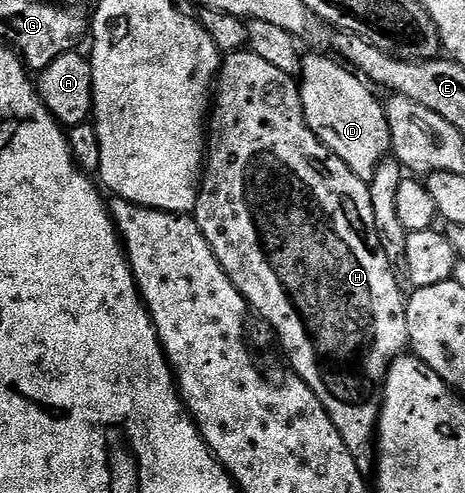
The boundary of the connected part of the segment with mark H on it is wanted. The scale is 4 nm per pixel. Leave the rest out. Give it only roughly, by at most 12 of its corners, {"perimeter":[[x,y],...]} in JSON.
{"perimeter":[[221,61],[195,219],[347,450],[402,281],[298,81]]}

